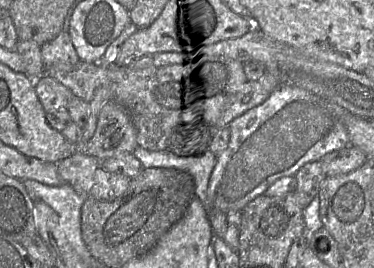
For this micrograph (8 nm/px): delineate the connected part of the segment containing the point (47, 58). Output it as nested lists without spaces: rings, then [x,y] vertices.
[[[63,30],[55,39],[40,46],[45,67],[72,70],[80,61],[72,40]]]

